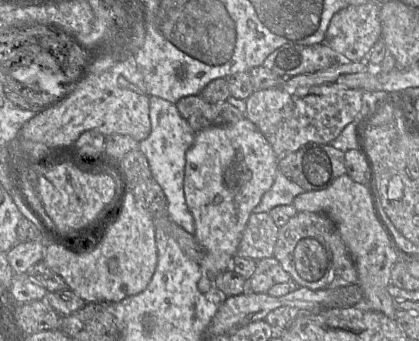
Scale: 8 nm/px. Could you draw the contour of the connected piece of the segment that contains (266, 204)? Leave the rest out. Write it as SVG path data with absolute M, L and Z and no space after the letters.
M278 168L271 188L263 195L253 212L269 213L276 206L293 204L294 198L303 192L297 183L289 180Z

